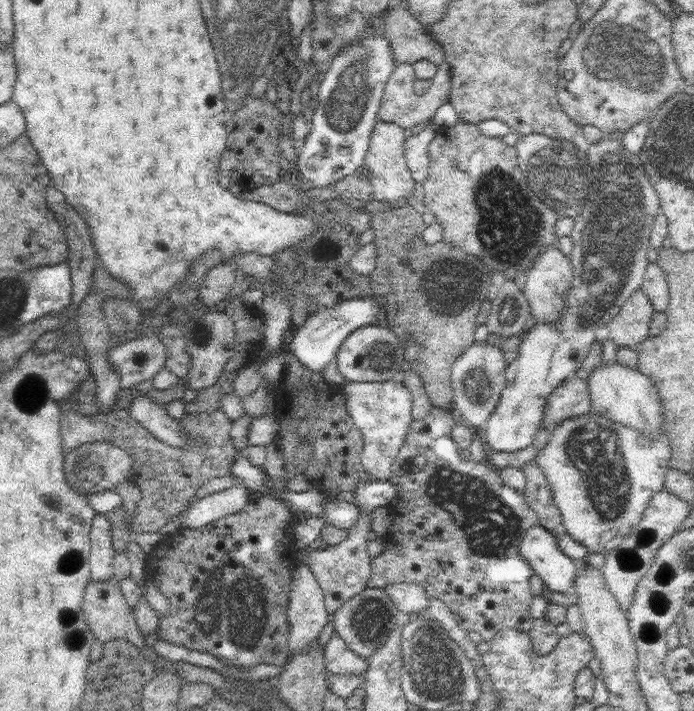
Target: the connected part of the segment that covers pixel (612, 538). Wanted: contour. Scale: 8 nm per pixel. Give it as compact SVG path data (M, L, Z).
M589 412L561 422L553 432L549 432L549 442L535 458L535 466L539 466L551 488L553 502L563 518L561 530L567 532L575 542L585 546L589 554L607 554L617 548L625 540L625 536L639 524L651 496L665 488L669 460L671 448L667 434L659 434L657 440L647 440L615 420L607 420L595 412Z

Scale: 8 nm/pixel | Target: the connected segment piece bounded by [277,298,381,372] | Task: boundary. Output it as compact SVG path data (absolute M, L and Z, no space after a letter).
M355 298L355 300L347 300L347 302L341 302L335 308L319 306L317 312L313 316L309 316L303 322L301 328L297 324L297 332L291 336L287 348L281 344L281 348L279 348L277 354L283 354L285 356L285 352L289 350L309 370L323 372L325 366L337 356L337 350L345 342L345 338L349 334L355 334L357 330L361 330L365 326L371 326L377 320L379 312L381 312L381 304L375 298Z

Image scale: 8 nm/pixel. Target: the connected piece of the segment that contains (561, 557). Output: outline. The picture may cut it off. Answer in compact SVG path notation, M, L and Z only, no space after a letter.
M541 524L525 532L523 540L519 542L519 554L529 562L533 574L551 592L573 590L573 580L581 574L581 564L559 552L555 532L549 532Z

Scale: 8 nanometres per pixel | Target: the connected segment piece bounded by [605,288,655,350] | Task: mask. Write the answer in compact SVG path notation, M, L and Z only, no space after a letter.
M639 288L621 306L615 318L605 324L609 340L619 346L629 346L635 350L645 338L649 338L651 316L655 314L647 294Z

